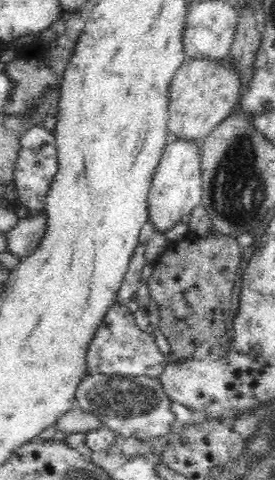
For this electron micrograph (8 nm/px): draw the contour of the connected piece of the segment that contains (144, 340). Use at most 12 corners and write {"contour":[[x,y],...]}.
{"contour":[[116,298],[88,344],[87,374],[158,379],[154,335]]}

